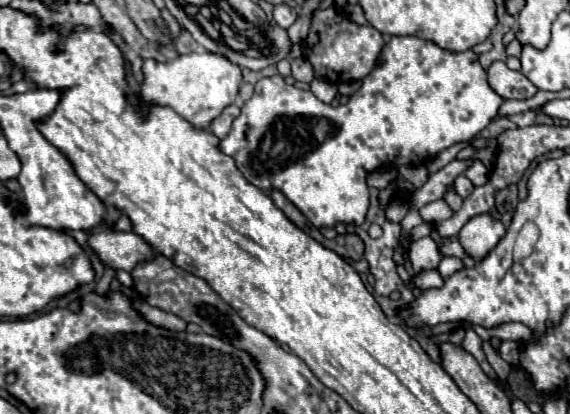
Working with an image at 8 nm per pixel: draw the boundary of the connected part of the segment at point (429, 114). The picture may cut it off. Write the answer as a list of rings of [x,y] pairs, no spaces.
[[[390,37],[378,57],[378,63],[374,65],[374,69],[364,77],[364,83],[362,83],[362,89],[358,89],[346,105],[338,105],[338,107],[332,107],[332,105],[326,105],[322,103],[312,91],[302,91],[294,85],[288,85],[284,81],[284,77],[280,75],[274,75],[274,77],[266,77],[266,79],[260,79],[256,83],[256,91],[254,95],[244,103],[242,107],[242,113],[234,119],[232,123],[232,129],[230,133],[220,139],[220,145],[218,149],[226,155],[230,155],[234,161],[236,161],[236,167],[240,169],[240,173],[246,177],[248,183],[252,183],[254,187],[258,187],[260,191],[264,193],[270,193],[270,191],[280,191],[284,193],[292,203],[294,207],[300,209],[300,213],[318,229],[322,227],[336,227],[338,223],[344,223],[344,225],[362,225],[366,221],[366,213],[368,213],[368,205],[370,205],[370,193],[368,193],[368,185],[366,185],[366,175],[376,171],[380,165],[386,165],[386,163],[396,163],[396,161],[402,161],[404,165],[424,165],[426,161],[434,159],[440,151],[448,149],[450,145],[458,143],[458,141],[470,141],[474,139],[498,113],[498,107],[502,103],[502,97],[496,95],[488,81],[486,81],[486,71],[482,69],[480,61],[478,61],[478,55],[474,51],[462,51],[462,53],[454,53],[454,51],[446,51],[446,49],[440,49],[438,45],[430,43],[430,41],[424,41],[424,39],[418,39],[418,37]]]

